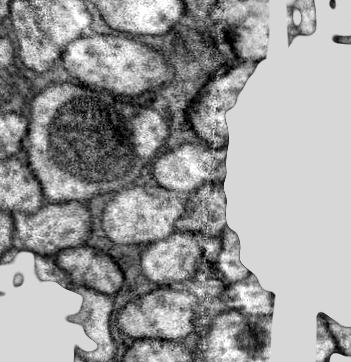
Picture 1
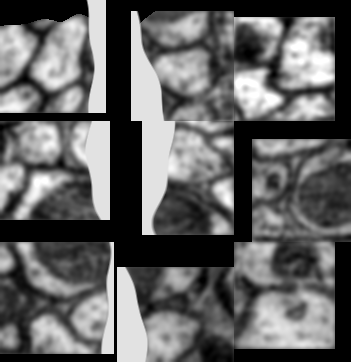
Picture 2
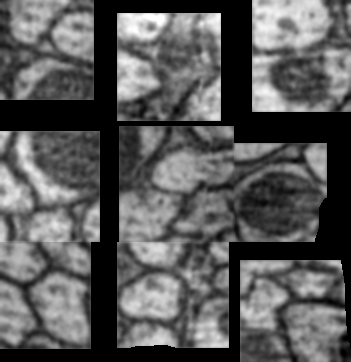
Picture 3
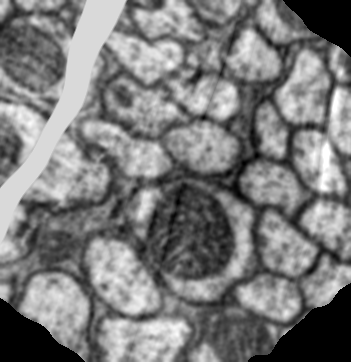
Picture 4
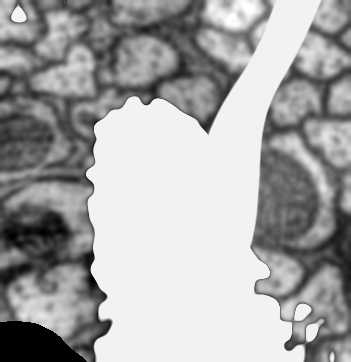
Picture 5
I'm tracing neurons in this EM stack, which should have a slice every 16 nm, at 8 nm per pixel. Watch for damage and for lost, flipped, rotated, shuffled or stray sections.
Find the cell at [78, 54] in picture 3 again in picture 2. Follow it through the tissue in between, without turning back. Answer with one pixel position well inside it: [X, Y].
[154, 341]

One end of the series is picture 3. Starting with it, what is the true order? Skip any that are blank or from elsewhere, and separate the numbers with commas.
3, 2, 1, 5, 4

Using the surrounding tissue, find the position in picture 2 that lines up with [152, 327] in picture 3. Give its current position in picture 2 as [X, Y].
[181, 41]

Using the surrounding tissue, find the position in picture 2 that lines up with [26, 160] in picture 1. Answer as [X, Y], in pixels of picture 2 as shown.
[9, 213]

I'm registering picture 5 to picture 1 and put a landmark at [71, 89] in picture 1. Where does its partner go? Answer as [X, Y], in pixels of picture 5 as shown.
[298, 245]

